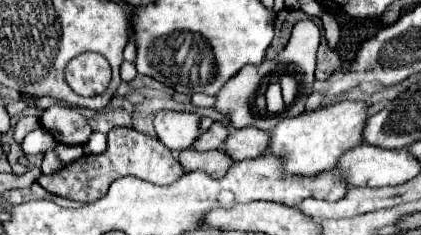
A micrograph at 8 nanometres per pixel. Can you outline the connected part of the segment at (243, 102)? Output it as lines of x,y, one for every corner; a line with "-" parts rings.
267,59
259,67
255,67
255,65
243,67
243,71
239,71
239,75
231,77
229,83
225,87
221,87
213,107
219,113
227,115
235,129
243,129
243,127
255,125
259,129
271,131
271,127
275,127
275,123
281,119
281,115
275,115
271,119
269,117
267,119
255,117
251,113
251,99
255,97
261,79
267,75
267,71
271,71
275,67
277,67
277,59
275,61

